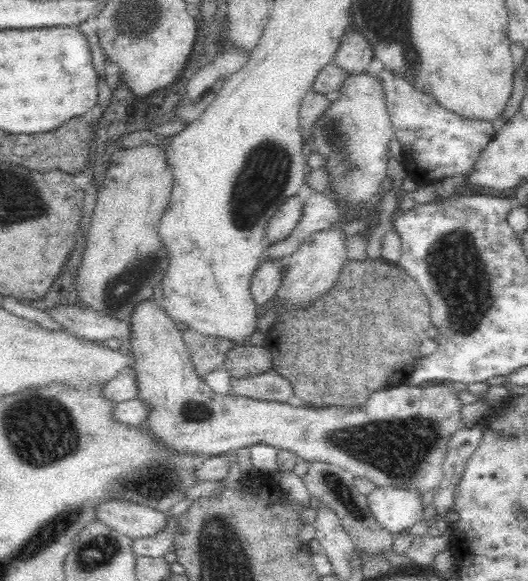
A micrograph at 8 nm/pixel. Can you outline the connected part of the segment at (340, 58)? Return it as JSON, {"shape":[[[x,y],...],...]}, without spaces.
{"shape":[[[350,28],[342,36],[332,61],[339,64],[339,67],[355,74],[366,72],[373,59],[373,48],[367,38],[359,31]]]}

